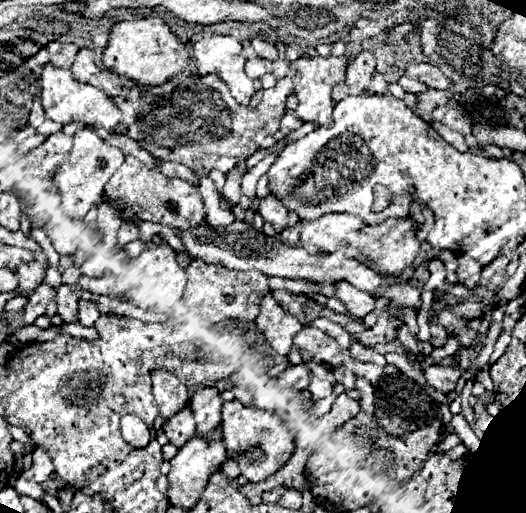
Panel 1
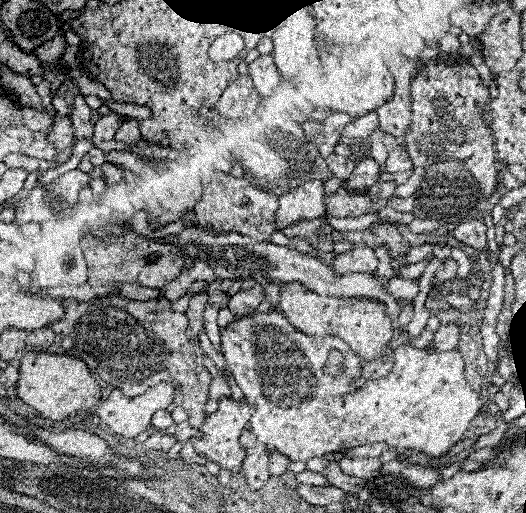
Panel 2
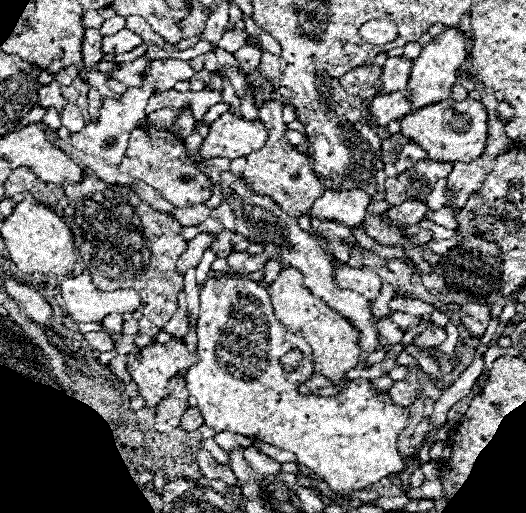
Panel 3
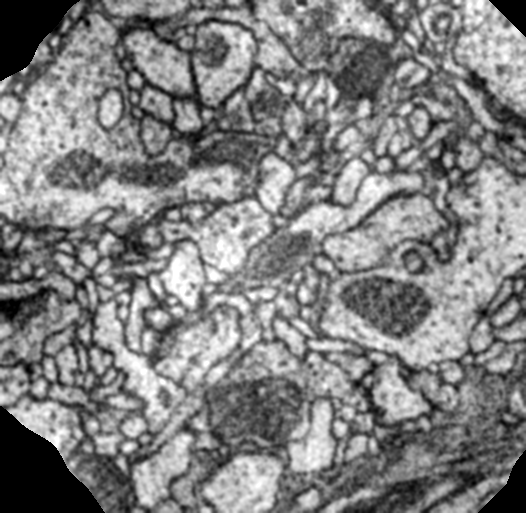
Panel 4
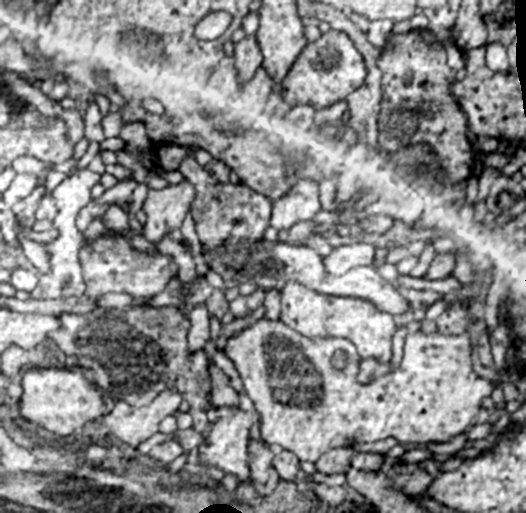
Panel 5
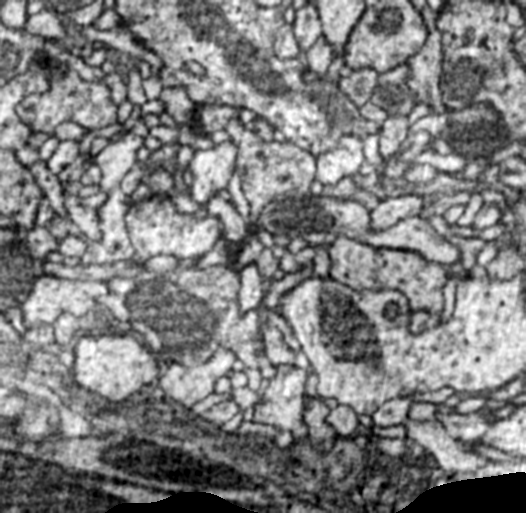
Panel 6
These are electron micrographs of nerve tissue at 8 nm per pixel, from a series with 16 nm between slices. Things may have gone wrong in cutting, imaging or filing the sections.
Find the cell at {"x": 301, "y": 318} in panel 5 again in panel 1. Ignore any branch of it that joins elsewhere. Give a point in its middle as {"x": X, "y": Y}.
{"x": 387, "y": 249}

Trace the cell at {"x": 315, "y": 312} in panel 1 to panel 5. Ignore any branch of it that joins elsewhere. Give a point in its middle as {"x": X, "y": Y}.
{"x": 304, "y": 234}

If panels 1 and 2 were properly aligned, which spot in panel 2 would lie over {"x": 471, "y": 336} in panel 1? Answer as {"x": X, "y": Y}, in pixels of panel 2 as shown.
{"x": 478, "y": 282}

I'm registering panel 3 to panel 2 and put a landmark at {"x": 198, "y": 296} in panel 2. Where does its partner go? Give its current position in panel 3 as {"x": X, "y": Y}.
{"x": 206, "y": 233}

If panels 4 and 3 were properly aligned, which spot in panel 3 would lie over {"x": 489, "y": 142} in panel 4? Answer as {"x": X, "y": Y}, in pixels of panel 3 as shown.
{"x": 423, "y": 410}

